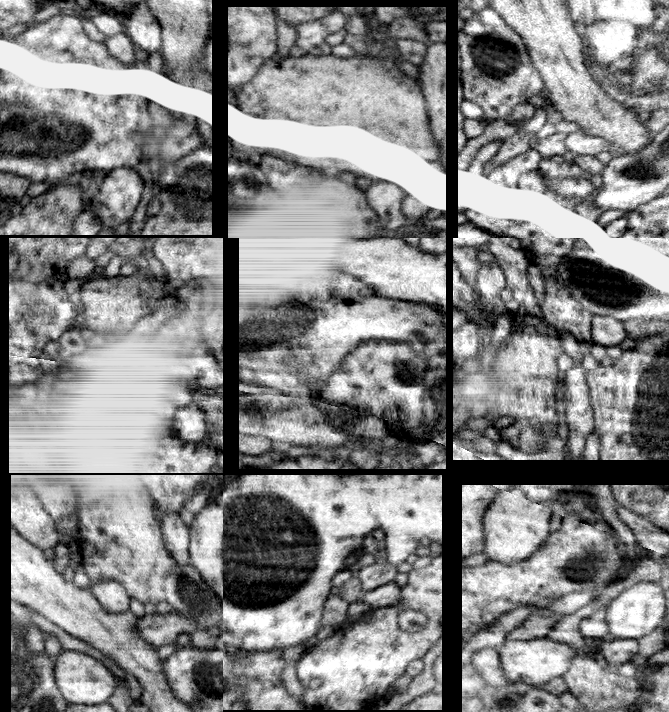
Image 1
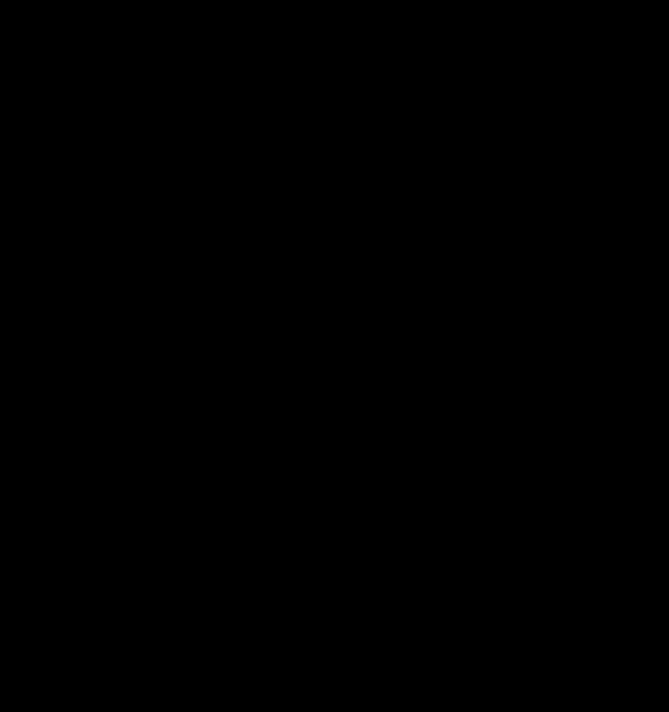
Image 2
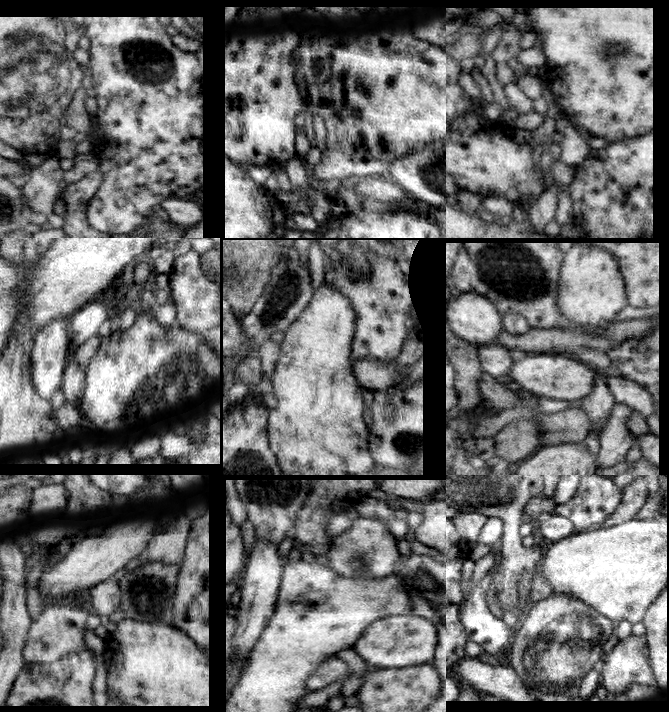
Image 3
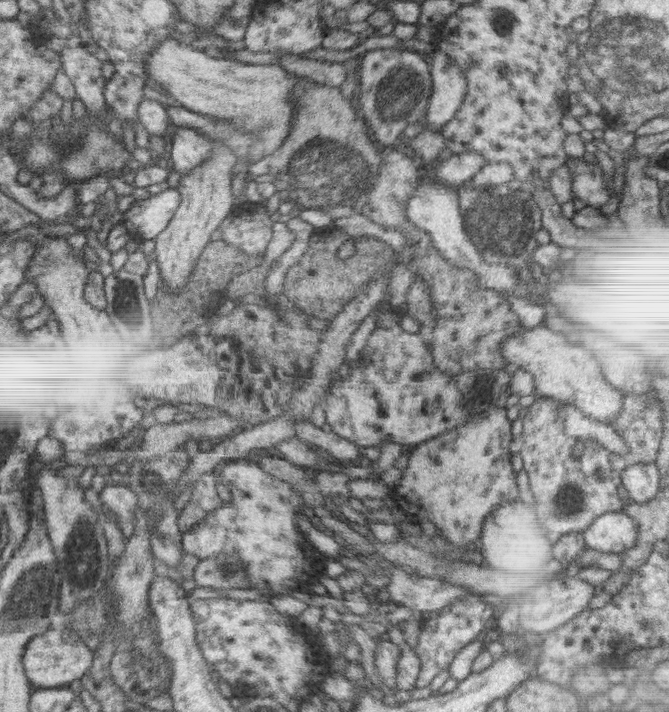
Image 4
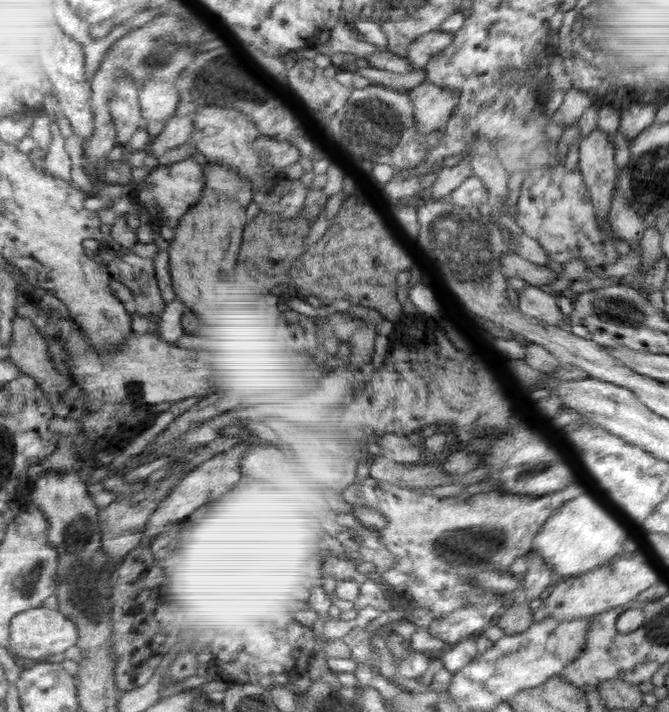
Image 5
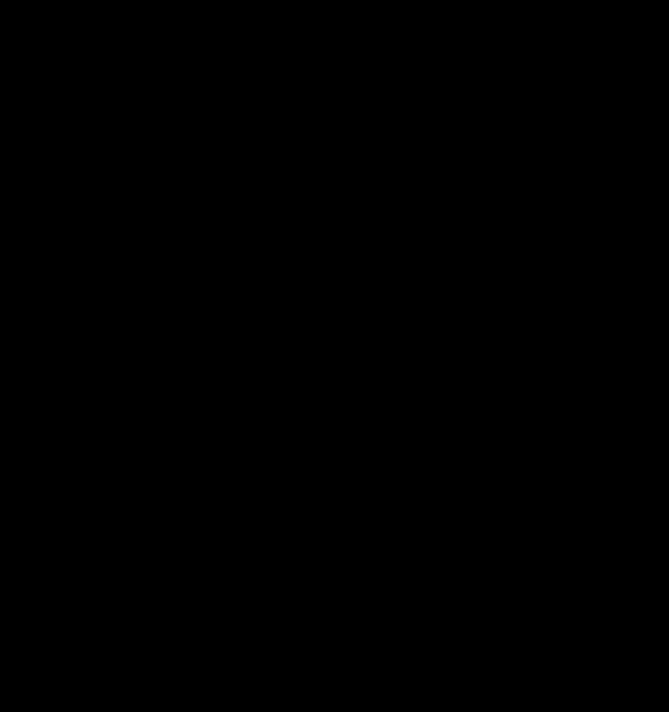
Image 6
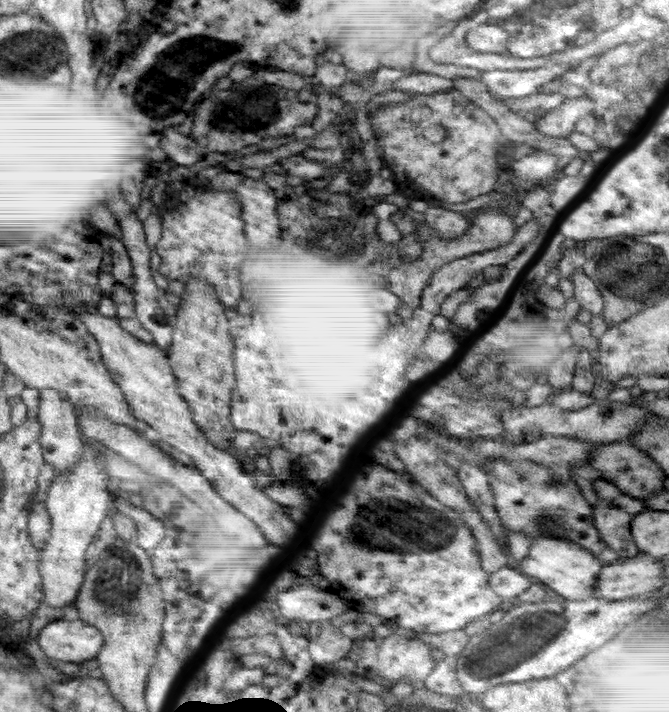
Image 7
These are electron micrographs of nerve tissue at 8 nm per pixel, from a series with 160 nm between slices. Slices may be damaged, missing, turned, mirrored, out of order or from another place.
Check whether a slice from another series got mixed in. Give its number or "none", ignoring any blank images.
none

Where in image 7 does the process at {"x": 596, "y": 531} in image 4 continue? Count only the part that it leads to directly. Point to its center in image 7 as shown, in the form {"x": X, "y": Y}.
{"x": 657, "y": 534}

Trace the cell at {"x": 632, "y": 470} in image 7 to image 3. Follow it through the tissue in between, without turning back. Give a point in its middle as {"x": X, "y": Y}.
{"x": 511, "y": 255}

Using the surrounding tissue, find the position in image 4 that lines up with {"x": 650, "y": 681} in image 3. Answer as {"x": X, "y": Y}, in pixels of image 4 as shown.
{"x": 230, "y": 211}

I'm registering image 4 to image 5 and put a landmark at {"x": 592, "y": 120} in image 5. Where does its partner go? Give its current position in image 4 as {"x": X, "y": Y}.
{"x": 618, "y": 124}

